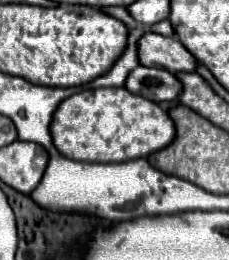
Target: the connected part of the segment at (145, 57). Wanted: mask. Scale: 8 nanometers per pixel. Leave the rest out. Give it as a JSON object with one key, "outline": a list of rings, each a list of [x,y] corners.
{"outline":[[[146,31],[138,41],[138,61],[144,67],[158,67],[170,73],[196,69],[196,59],[180,41],[152,31]]]}

